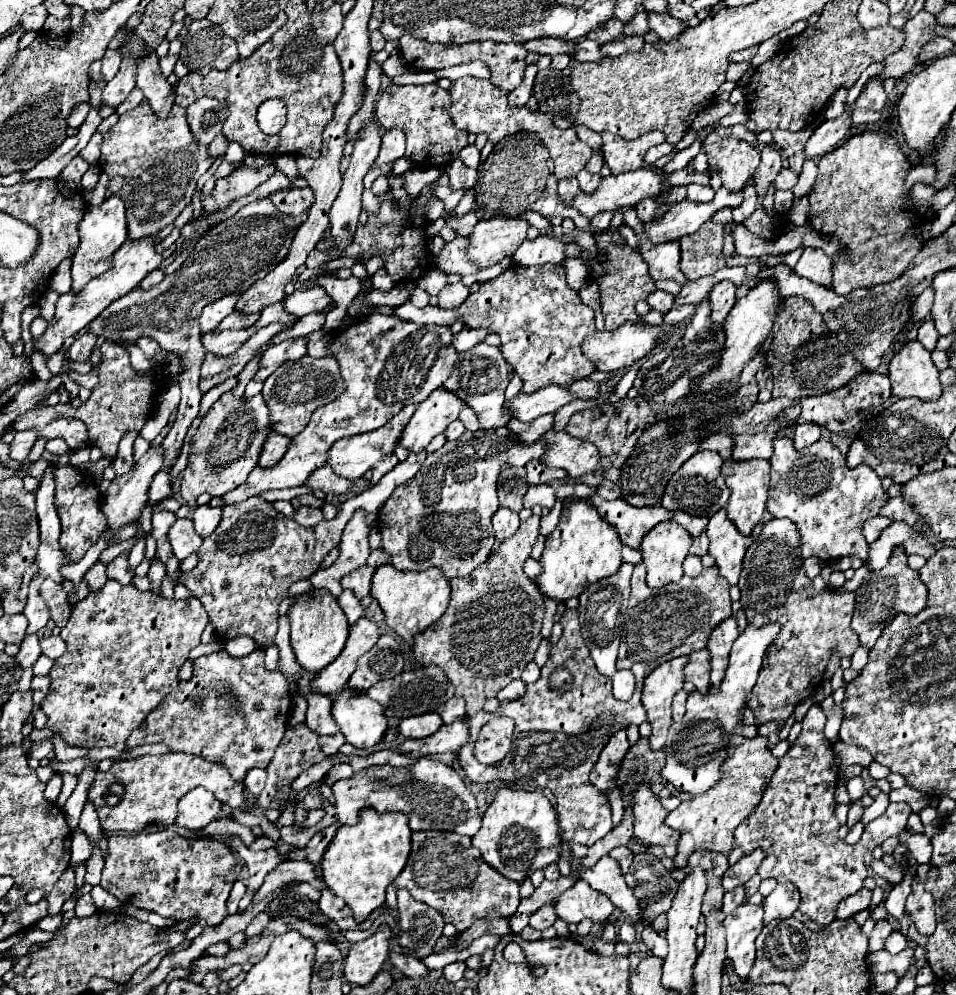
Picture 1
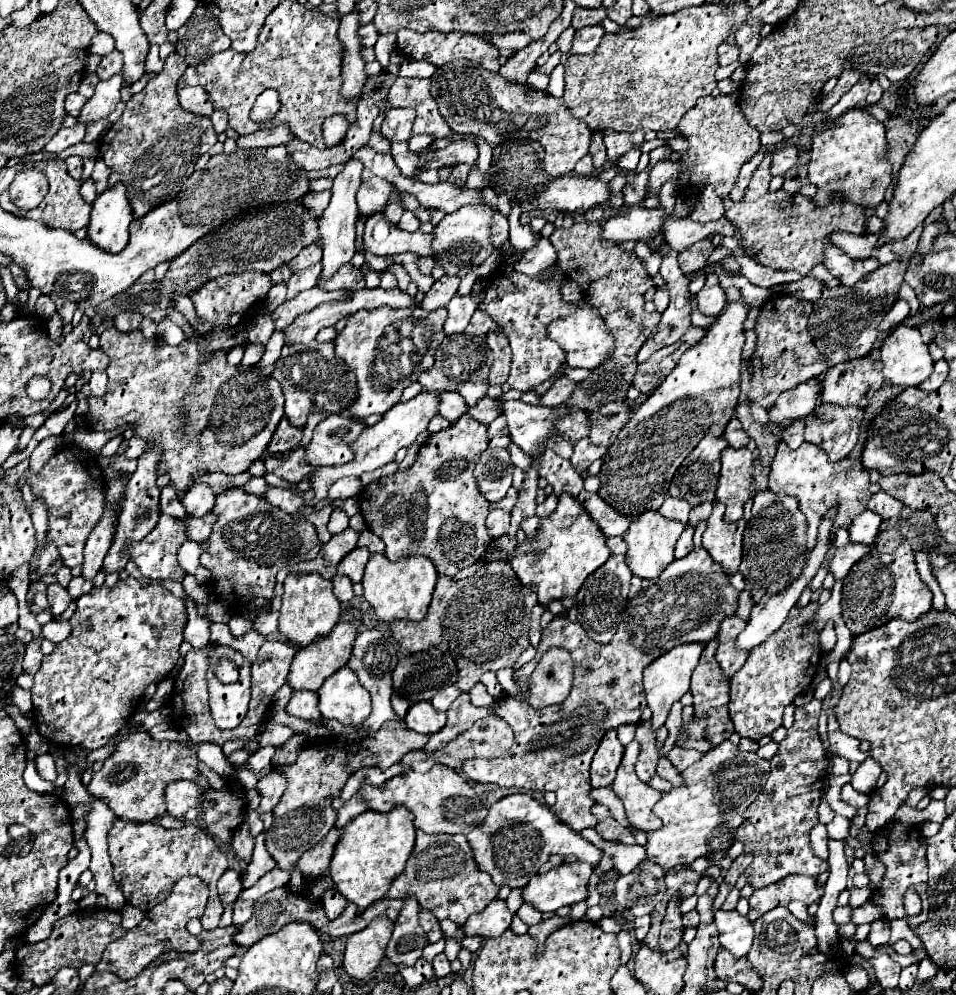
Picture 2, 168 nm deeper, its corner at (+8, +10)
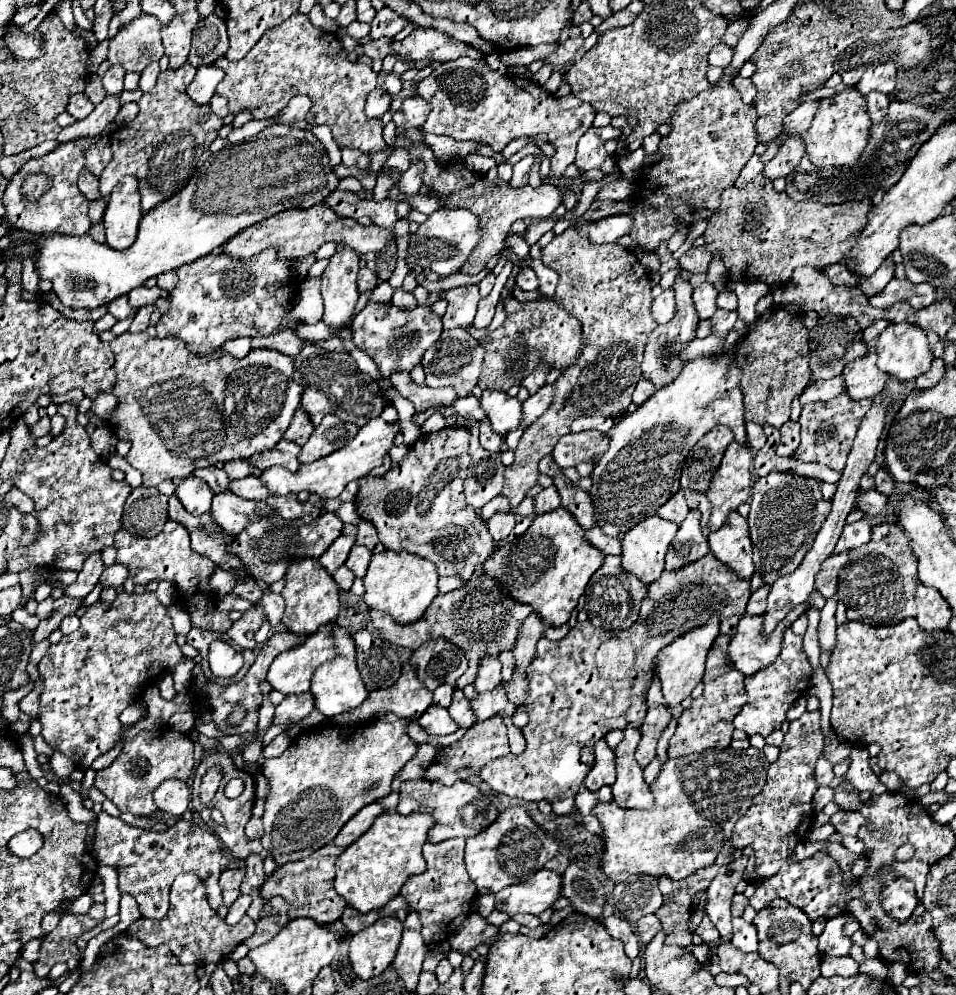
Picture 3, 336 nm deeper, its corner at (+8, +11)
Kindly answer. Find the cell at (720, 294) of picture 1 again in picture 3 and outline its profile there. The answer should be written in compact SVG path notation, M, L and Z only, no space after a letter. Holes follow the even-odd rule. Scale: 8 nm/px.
M703 282L701 286L697 286L693 290L693 302L695 302L695 308L697 308L701 320L711 318L715 314L715 310L717 310L715 298L717 298L717 290L709 282Z

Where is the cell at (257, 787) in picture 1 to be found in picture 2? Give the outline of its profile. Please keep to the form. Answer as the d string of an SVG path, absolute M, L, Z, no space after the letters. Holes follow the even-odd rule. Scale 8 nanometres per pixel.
M261 747L257 753L253 753L247 761L247 769L253 773L263 773L271 765L271 757L275 753L275 747Z

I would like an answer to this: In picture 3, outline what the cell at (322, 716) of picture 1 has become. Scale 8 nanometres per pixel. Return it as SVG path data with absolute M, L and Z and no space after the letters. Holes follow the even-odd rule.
M305 692L305 694L289 694L277 706L273 724L285 724L289 720L303 720L307 714L311 714L311 710L315 710L315 702L311 698L311 692Z

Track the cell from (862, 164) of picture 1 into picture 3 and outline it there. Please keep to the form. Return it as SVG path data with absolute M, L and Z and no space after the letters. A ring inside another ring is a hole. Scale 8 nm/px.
M847 86L845 90L819 102L815 118L809 130L803 134L803 142L809 154L809 160L815 166L853 166L859 160L859 154L867 146L871 120L865 110L865 96L855 88Z

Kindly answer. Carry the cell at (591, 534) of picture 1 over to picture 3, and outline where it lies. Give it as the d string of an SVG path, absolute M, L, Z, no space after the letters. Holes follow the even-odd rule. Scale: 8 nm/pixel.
M557 508L535 516L525 534L495 548L491 558L483 564L483 574L495 578L515 602L533 606L533 612L545 624L563 626L585 592L589 578L603 564L603 558L605 554L585 540L585 530L575 518L571 518L567 510Z

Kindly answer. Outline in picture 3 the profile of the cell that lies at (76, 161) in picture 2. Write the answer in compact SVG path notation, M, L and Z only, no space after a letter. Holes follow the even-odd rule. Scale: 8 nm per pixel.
M83 170L79 174L79 190L89 198L89 200L99 200L99 178L93 176L89 170Z

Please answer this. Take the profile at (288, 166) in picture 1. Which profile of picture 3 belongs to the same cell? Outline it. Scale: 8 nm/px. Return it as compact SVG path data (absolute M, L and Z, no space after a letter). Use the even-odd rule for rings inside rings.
M375 88L367 98L367 116L381 118L391 108L391 94L383 88Z

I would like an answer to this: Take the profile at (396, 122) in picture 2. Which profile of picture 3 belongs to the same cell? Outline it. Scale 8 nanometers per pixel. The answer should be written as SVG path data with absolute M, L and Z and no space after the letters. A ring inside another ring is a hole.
M413 96L413 98L405 98L401 108L395 112L393 122L397 124L397 128L407 130L407 128L421 128L427 120L431 106L427 106L427 102L423 102L423 98Z

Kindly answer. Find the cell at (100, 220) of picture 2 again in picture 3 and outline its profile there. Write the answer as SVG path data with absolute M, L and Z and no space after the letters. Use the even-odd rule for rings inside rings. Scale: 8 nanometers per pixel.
M125 176L109 196L103 226L107 230L107 244L115 250L129 248L137 238L141 220L139 180Z

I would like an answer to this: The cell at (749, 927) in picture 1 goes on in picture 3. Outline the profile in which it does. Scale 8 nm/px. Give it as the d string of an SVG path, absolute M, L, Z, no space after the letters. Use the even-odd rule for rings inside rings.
M733 918L733 940L731 940L731 944L743 952L755 952L757 950L755 926L745 922L743 918Z

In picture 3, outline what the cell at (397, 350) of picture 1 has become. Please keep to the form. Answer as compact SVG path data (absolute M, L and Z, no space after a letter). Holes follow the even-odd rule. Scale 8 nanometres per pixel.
M367 304L355 316L351 330L353 330L353 344L375 360L375 364L379 366L379 370L387 380L391 370L411 372L413 366L421 362L423 352L431 348L443 332L441 318L429 306L417 306L415 310L401 310L397 306L385 304Z

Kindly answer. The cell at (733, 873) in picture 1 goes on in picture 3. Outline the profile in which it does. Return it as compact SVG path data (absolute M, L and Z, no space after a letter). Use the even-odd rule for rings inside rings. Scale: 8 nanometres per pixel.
M741 856L739 860L733 860L731 864L719 868L715 878L711 880L711 886L707 888L707 902L705 912L715 924L715 928L721 934L721 942L731 942L733 926L731 926L731 900L735 896L735 886L743 878L747 866L747 858Z

